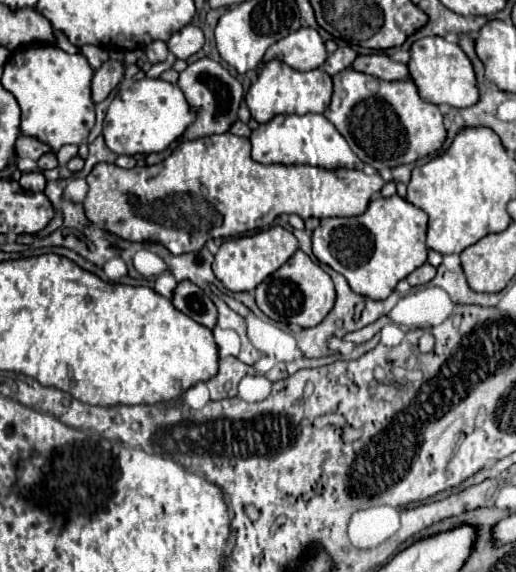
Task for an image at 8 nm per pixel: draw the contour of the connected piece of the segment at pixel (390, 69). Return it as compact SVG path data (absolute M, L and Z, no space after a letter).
M375 53L375 55L357 57L351 67L355 71L373 75L373 77L383 79L383 81L407 81L407 79L411 79L407 65L391 61L387 55L377 55Z

